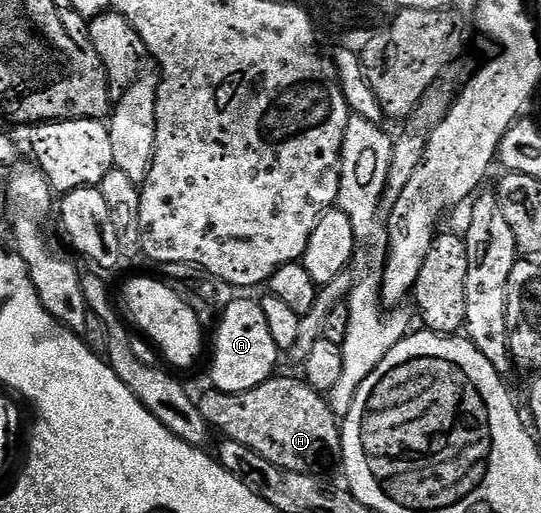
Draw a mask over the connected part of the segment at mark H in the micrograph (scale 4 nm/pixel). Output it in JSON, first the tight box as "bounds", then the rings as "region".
{"bounds":[198,375,342,473],"region":[[[273,375],[266,381],[249,392],[218,392],[208,390],[204,397],[199,397],[198,403],[202,418],[208,424],[209,429],[216,428],[221,437],[242,442],[242,446],[250,446],[254,454],[262,454],[266,462],[274,462],[282,470],[294,470],[295,472],[315,473],[316,468],[324,468],[332,459],[337,459],[342,448],[342,424],[329,401],[321,393],[306,383],[303,379],[295,380],[292,376]]]}

